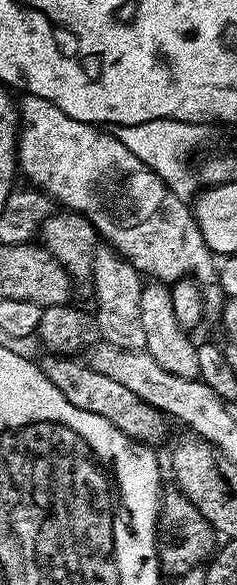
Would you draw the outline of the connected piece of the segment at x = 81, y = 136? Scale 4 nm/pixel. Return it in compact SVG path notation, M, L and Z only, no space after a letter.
M24 94L20 99L23 100L18 100L17 103L17 119L21 124L17 131L17 167L21 172L22 178L24 175L24 177L27 178L24 180L26 180L30 186L44 191L46 195L51 196L52 200L54 200L60 208L74 211L77 215L85 216L88 221L93 224L96 232L98 232L102 238L104 235L104 237L108 239L104 240L106 240L114 250L118 251L124 259L127 259L133 264L144 276L168 285L176 283L178 279L185 279L188 277L194 279L195 282L200 285L208 285L207 283L214 284L216 282L217 259L213 252L207 248L205 241L201 237L201 231L195 221L192 208L181 198L177 197L176 194L173 193L173 190L167 188L165 181L163 181L149 165L145 165L140 158L135 157L133 153L117 139L114 133L107 132L106 135L106 133L103 132L106 130L100 129L94 123L73 121L73 117L69 117L69 113L61 113L61 109L57 109L57 105L53 105L49 101L45 101L36 95Z

